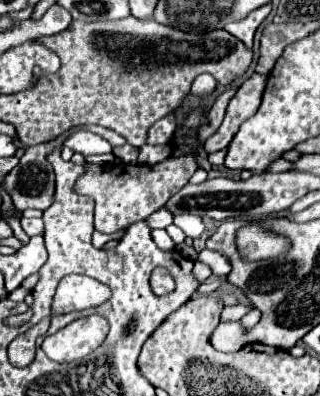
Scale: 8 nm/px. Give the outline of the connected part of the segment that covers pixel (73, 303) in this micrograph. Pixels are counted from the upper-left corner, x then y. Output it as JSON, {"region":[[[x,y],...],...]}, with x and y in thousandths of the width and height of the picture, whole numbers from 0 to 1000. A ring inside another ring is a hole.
{"region":[[[209,694],[191,705],[172,755],[166,790],[222,790],[247,780],[278,780],[328,765],[347,750],[347,730],[284,699]]]}

